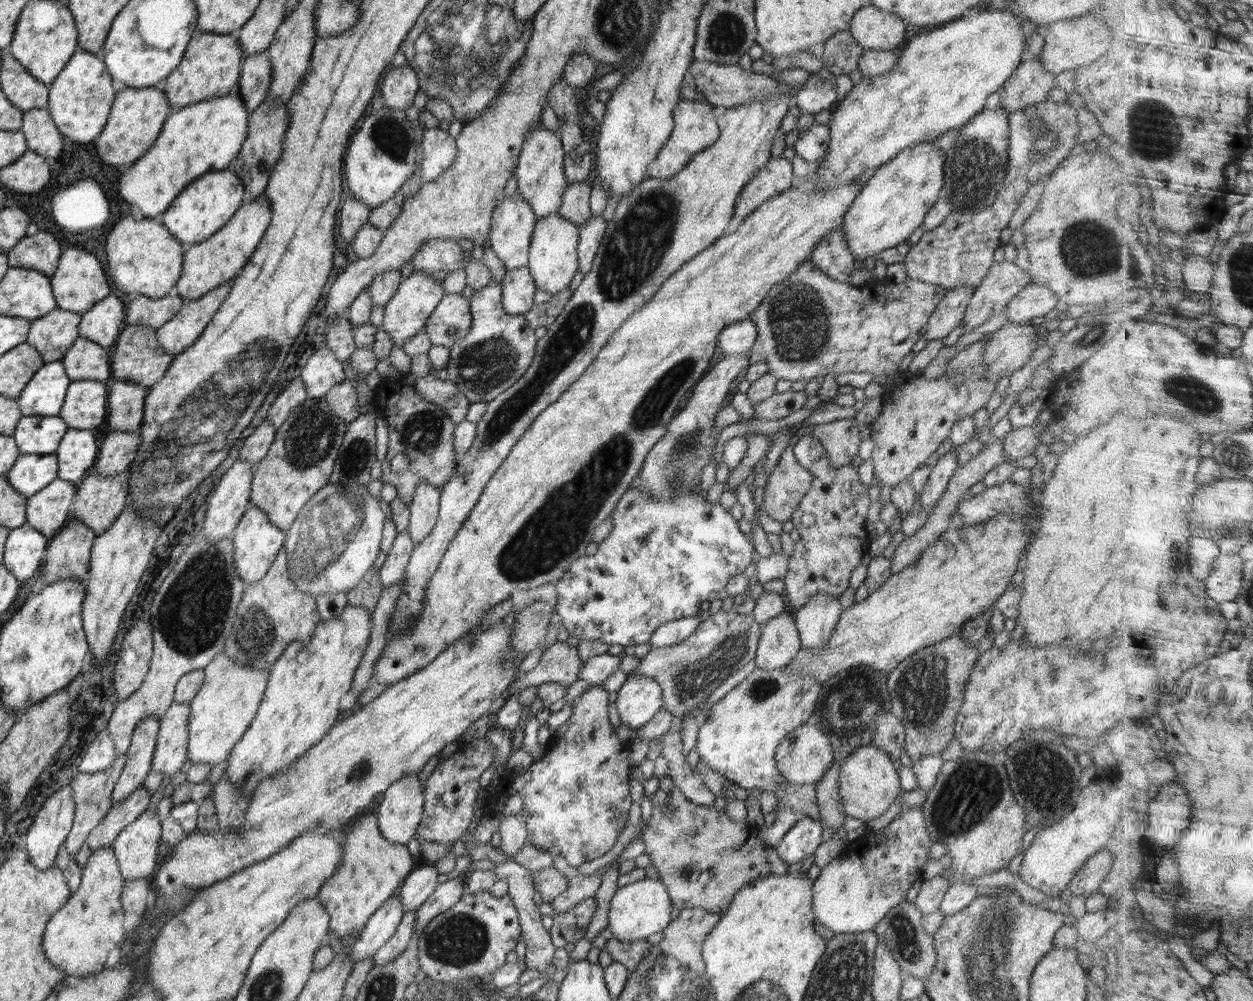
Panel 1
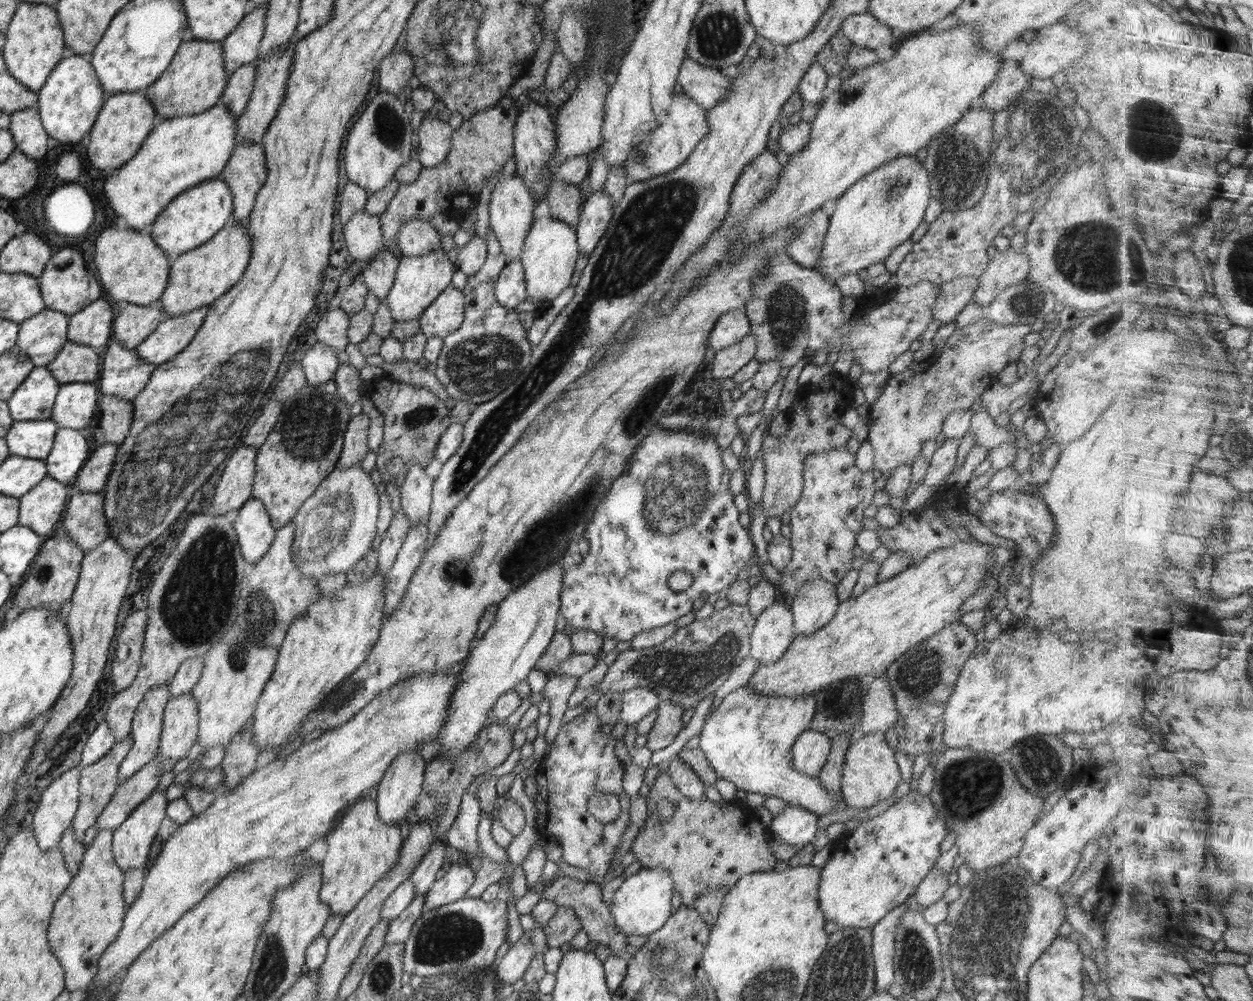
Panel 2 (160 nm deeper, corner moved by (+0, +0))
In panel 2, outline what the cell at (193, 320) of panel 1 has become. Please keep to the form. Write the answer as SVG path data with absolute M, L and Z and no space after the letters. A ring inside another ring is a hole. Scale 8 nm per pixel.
M203 306L180 316L164 318L154 332L135 348L139 358L156 365L173 359L196 336L203 325L208 307Z

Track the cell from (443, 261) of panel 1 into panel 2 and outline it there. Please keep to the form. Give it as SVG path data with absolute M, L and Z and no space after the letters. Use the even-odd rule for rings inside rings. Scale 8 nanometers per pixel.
M410 219L403 224L395 236L395 243L403 255L418 256L422 253L432 252L441 247L438 231L426 222Z

